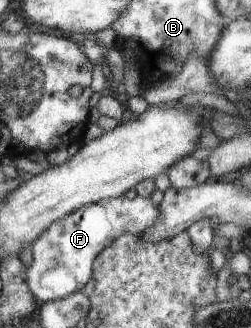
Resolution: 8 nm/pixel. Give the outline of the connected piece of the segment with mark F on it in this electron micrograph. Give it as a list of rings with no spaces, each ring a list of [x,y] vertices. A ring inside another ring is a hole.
[[[119,196],[88,203],[75,211],[52,221],[30,245],[32,262],[26,268],[24,281],[35,301],[56,300],[78,292],[91,278],[94,257],[122,233],[140,237],[146,233],[156,217],[160,215],[159,205],[154,205],[149,197],[135,196],[126,199]]]

